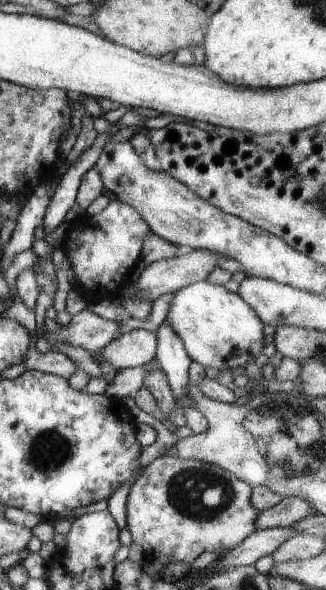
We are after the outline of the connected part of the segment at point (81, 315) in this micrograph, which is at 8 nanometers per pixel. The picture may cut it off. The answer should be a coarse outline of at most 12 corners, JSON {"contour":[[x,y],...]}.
{"contour":[[86,307],[68,328],[41,332],[54,344],[66,342],[92,353],[118,338],[120,325]]}

